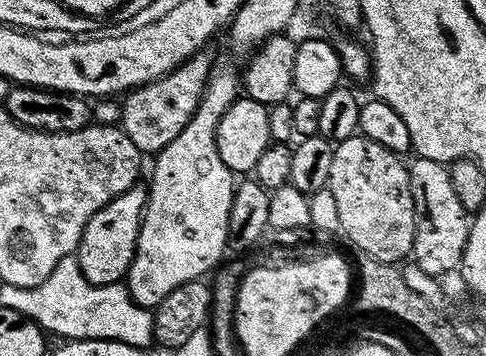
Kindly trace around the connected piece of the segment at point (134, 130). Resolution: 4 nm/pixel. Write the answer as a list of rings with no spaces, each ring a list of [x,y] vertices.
[[[198,52],[183,65],[176,66],[170,74],[136,86],[124,95],[119,125],[142,155],[157,155],[160,150],[167,148],[167,144],[171,144],[171,140],[175,140],[175,136],[179,136],[179,132],[183,132],[183,128],[187,128],[195,108],[199,108],[199,100],[209,82],[210,73],[208,56],[205,52]]]

